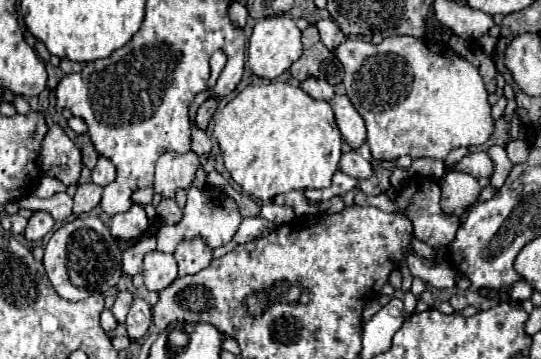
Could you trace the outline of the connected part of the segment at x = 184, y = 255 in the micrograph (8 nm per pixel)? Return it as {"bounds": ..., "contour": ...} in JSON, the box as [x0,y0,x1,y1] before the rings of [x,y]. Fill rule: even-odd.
{"bounds":[174,237,212,277],"contour":[[[192,237],[192,241],[180,241],[174,257],[178,261],[178,277],[194,275],[210,265],[212,249],[208,249],[208,245],[200,241],[200,237]]]}

